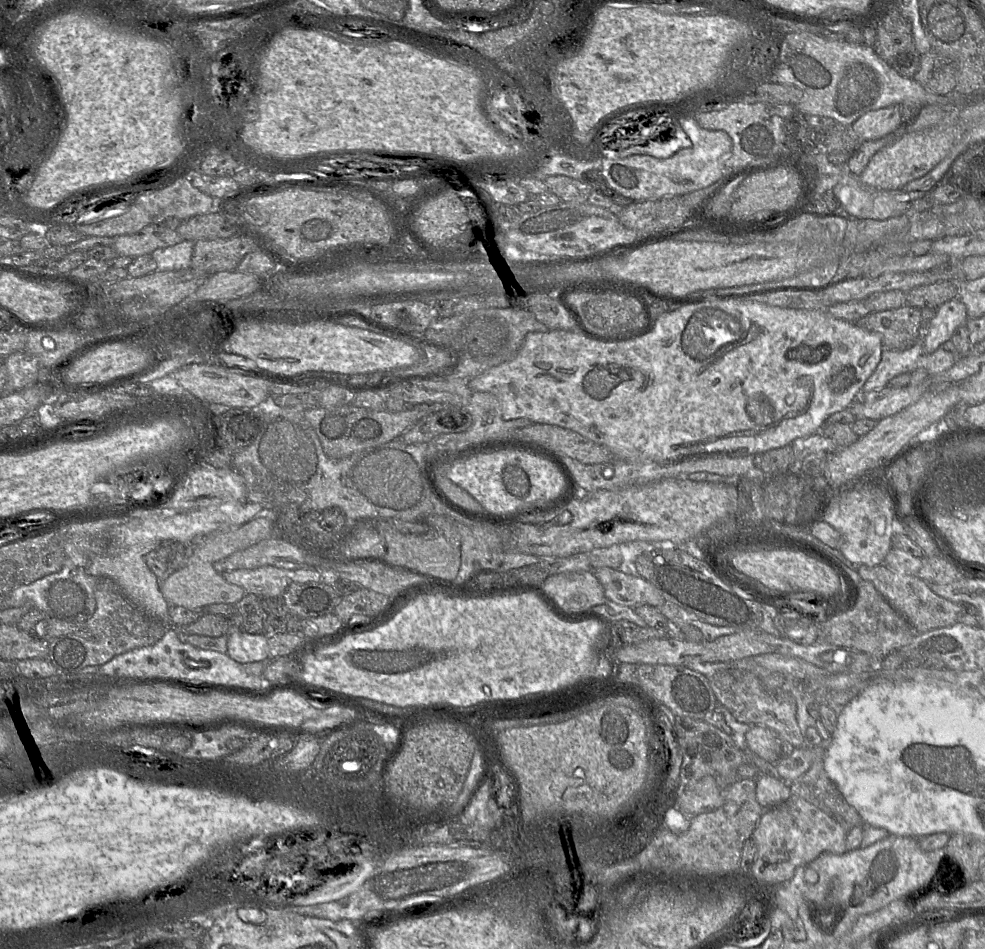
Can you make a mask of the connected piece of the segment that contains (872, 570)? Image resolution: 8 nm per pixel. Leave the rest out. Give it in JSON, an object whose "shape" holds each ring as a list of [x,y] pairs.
{"shape":[[[886,564],[860,565],[857,572],[862,580],[874,585],[876,590],[916,629],[917,633],[960,622],[959,605],[934,593],[929,584],[918,575],[891,571]]]}

